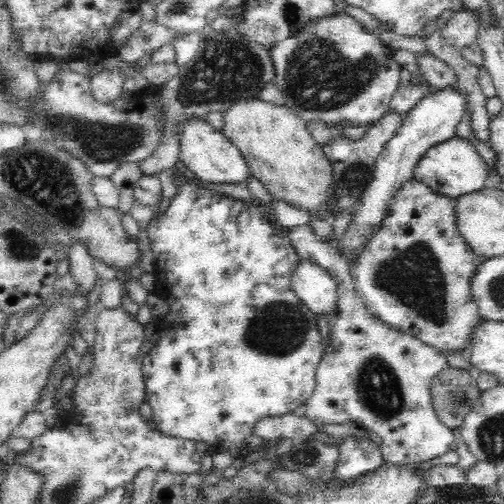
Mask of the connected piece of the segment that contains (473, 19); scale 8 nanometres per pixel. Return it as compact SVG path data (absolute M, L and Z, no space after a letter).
M462 10L454 13L438 31L449 46L461 52L477 39L479 28L478 16Z

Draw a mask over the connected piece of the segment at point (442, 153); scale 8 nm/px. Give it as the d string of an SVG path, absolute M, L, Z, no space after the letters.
M456 136L429 148L421 156L413 172L413 176L421 180L426 186L450 198L457 198L463 194L482 190L486 186L488 174L488 165L478 154L472 141Z

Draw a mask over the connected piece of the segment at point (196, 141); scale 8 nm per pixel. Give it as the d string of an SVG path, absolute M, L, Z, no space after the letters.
M190 120L184 124L181 135L179 162L182 162L200 182L212 184L242 184L249 181L250 167L241 150L223 133L217 131L205 120Z

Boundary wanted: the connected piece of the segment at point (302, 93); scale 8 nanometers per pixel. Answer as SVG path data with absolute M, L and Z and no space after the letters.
M344 11L304 27L290 38L274 43L270 50L274 83L280 89L285 105L306 123L324 122L332 129L338 126L348 128L375 125L388 112L390 101L398 88L402 66L393 60L392 48L383 45L375 34L366 31L358 20Z

